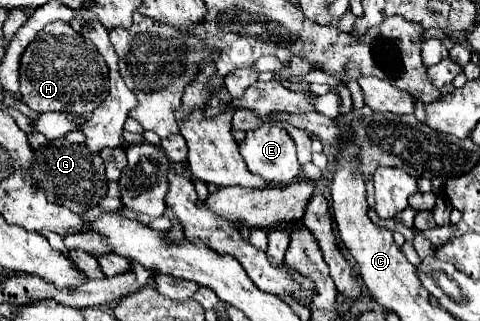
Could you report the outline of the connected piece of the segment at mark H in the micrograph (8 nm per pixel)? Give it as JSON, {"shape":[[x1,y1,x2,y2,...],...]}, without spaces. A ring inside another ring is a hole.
{"shape":[[54,21,34,37,22,55,20,91,22,101,36,113,66,111,90,115,108,97,108,65,94,43,88,43,66,21]]}

